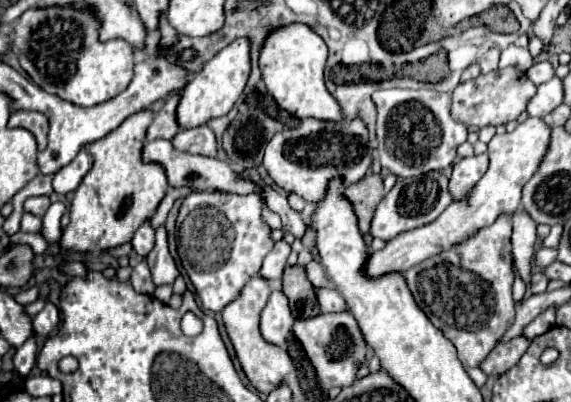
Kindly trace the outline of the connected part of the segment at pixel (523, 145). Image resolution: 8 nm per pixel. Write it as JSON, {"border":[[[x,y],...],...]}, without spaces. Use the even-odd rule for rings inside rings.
{"border":[[[528,118],[514,132],[498,132],[488,142],[490,168],[482,176],[482,180],[472,188],[472,192],[462,202],[452,202],[434,222],[428,226],[420,226],[416,230],[408,230],[386,242],[382,250],[370,252],[368,262],[364,262],[364,272],[368,278],[380,278],[392,272],[406,272],[422,260],[436,256],[444,250],[450,250],[454,244],[472,236],[476,230],[490,226],[502,212],[512,214],[520,208],[520,192],[522,186],[534,176],[544,154],[548,152],[552,138],[552,128],[542,118]]]}

